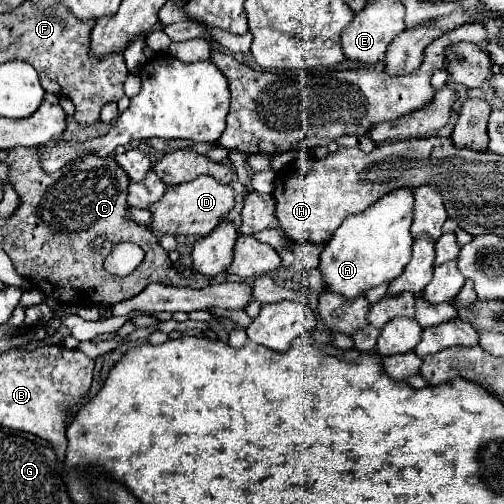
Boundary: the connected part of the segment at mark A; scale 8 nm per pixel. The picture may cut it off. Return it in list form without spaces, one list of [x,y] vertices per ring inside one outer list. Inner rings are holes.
[[[401,189],[381,197],[369,211],[347,217],[321,251],[317,269],[323,279],[323,289],[339,293],[345,299],[355,299],[373,287],[397,279],[411,259],[411,205],[413,191]]]

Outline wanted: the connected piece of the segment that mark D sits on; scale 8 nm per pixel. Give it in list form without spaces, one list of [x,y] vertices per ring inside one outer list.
[[[201,175],[189,183],[181,183],[177,187],[169,187],[163,199],[151,207],[153,225],[151,229],[157,233],[169,235],[209,235],[225,215],[235,207],[235,189],[231,185],[219,183],[215,177]]]

